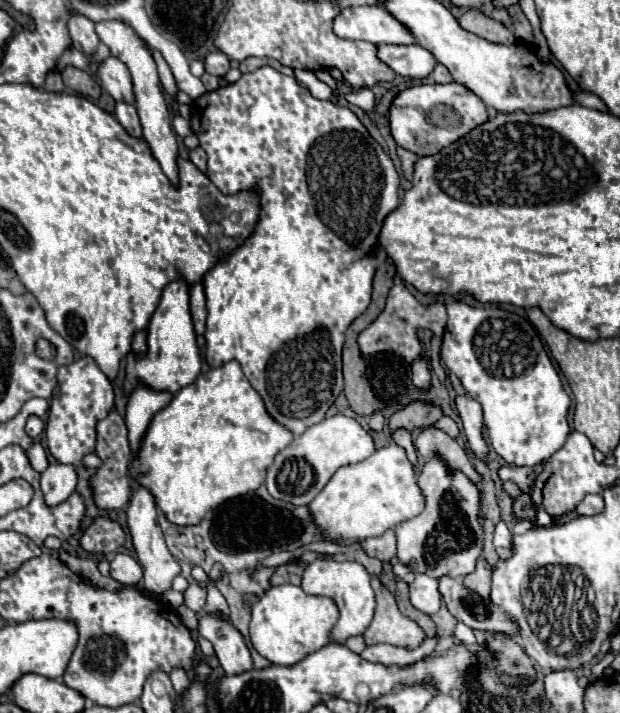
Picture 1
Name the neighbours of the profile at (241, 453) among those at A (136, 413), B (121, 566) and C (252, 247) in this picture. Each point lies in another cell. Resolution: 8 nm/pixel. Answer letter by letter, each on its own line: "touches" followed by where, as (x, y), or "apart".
A: touches (150, 422)
B: apart
C: touches (256, 393)

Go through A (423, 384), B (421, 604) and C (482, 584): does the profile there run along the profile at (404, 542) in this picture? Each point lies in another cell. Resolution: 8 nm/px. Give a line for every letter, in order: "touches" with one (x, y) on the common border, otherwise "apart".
A: apart
B: touches (427, 575)
C: touches (469, 573)

